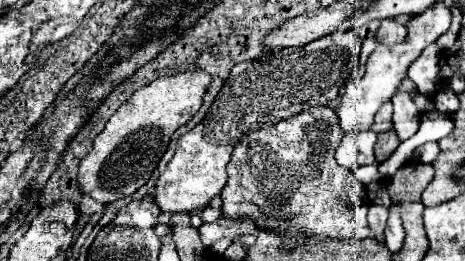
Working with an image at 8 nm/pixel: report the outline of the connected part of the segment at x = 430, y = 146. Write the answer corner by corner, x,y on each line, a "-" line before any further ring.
428,142
418,147
413,154
413,159
422,163
431,163
439,154
439,146
437,142

